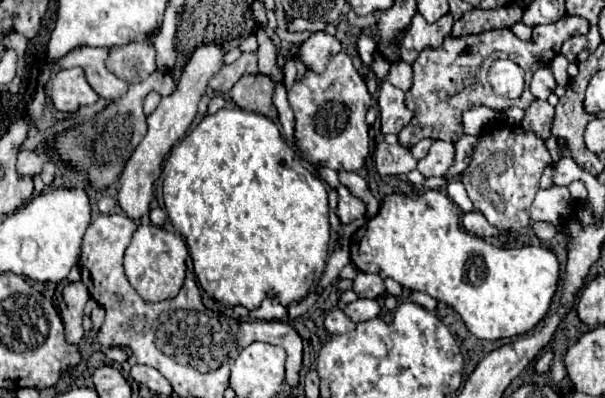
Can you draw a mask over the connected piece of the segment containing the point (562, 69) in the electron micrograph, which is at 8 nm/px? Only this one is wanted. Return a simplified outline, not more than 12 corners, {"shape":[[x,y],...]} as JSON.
{"shape":[[556,55],[550,63],[558,85],[568,83],[568,59]]}

